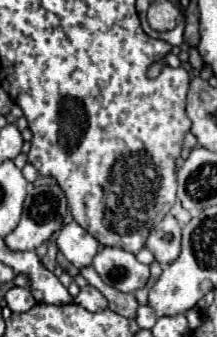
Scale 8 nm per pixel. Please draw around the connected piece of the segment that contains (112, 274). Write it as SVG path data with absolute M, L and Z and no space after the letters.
M102 248L92 266L108 286L118 288L120 292L136 292L138 288L144 288L150 278L150 268L122 248Z

